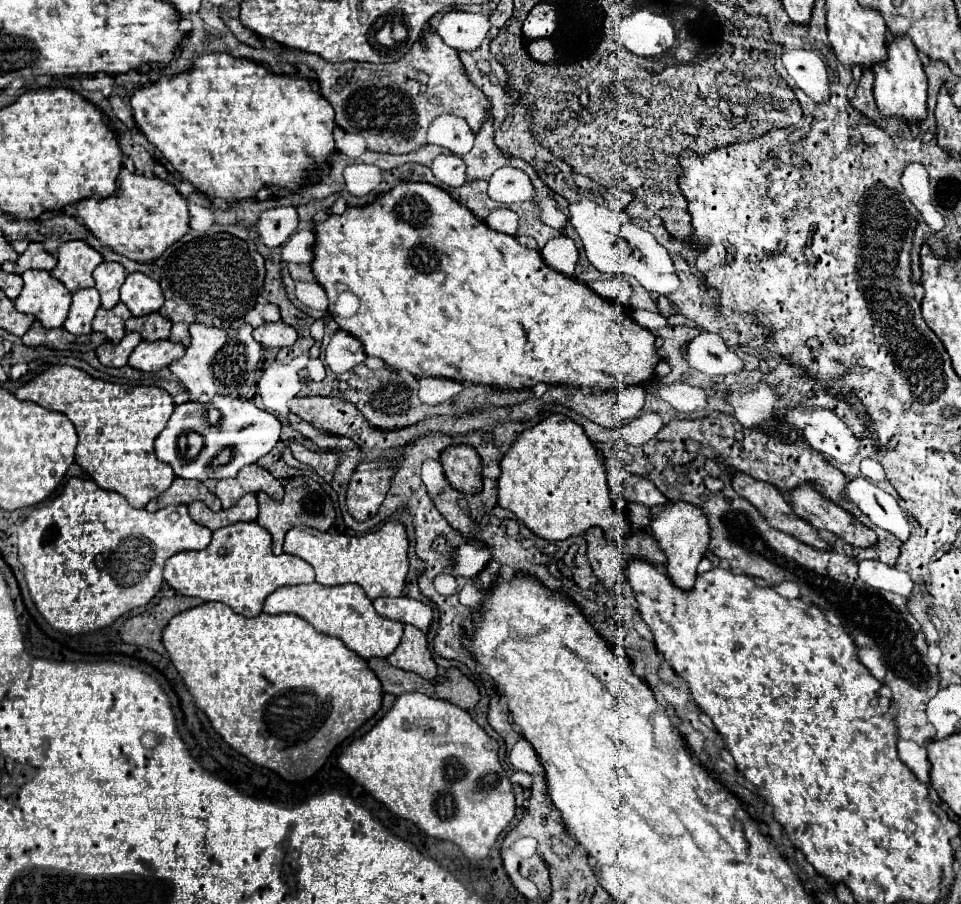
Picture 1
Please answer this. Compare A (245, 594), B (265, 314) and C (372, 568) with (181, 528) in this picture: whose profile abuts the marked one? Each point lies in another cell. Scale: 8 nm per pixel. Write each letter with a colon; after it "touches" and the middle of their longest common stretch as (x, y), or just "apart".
A: touches (182, 551)
B: apart
C: apart

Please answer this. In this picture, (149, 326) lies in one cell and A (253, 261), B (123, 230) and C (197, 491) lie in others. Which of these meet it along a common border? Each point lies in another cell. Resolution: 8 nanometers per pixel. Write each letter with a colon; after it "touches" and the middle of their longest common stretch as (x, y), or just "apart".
A: touches (168, 322)
B: apart
C: apart

